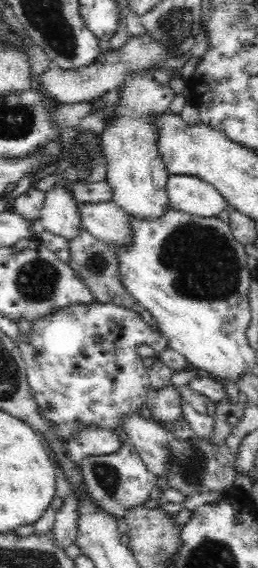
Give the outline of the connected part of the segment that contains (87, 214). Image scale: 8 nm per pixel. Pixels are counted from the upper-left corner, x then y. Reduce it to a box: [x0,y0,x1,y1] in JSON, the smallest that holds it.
[79,200,133,246]

